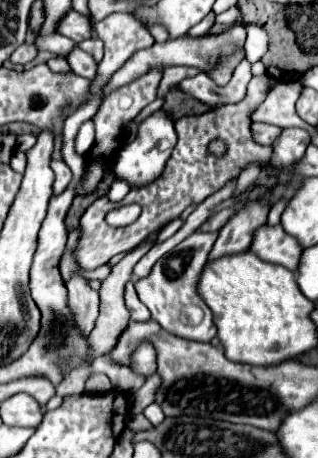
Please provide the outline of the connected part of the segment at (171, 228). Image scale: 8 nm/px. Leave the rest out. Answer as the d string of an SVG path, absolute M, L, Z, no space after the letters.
M177 218L166 225L158 234L155 244L159 244L167 240L167 238L173 236L173 234L175 234L183 226L183 223L184 222L181 220L181 218Z

